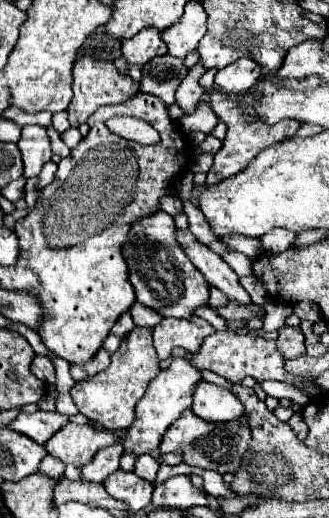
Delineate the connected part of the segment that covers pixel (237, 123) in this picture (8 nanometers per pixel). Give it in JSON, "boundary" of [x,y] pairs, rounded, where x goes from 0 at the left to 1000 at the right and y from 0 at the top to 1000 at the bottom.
{"boundary":[[[644,166],[644,170],[626,174],[626,185],[632,185],[632,197],[638,197],[638,208],[644,208],[647,216],[663,220],[663,228],[693,243],[687,266],[681,266],[681,274],[675,274],[675,286],[650,297],[650,317],[644,317],[644,324],[638,324],[638,332],[632,332],[632,347],[626,347],[632,359],[650,359],[650,355],[663,355],[663,351],[675,351],[675,347],[687,347],[687,344],[699,344],[699,340],[711,340],[711,336],[748,328],[748,320],[754,320],[802,286],[827,282],[827,278],[839,278],[839,274],[851,274],[851,270],[888,266],[888,263],[906,255],[906,247],[912,247],[912,236],[900,236],[900,232],[857,232],[857,236],[839,236],[839,239],[809,239],[809,236],[766,212],[772,193],[790,189],[781,181],[754,181],[754,185],[736,189],[705,181],[705,189],[693,189],[693,181],[675,181],[669,174],[650,174],[650,166]]]}

